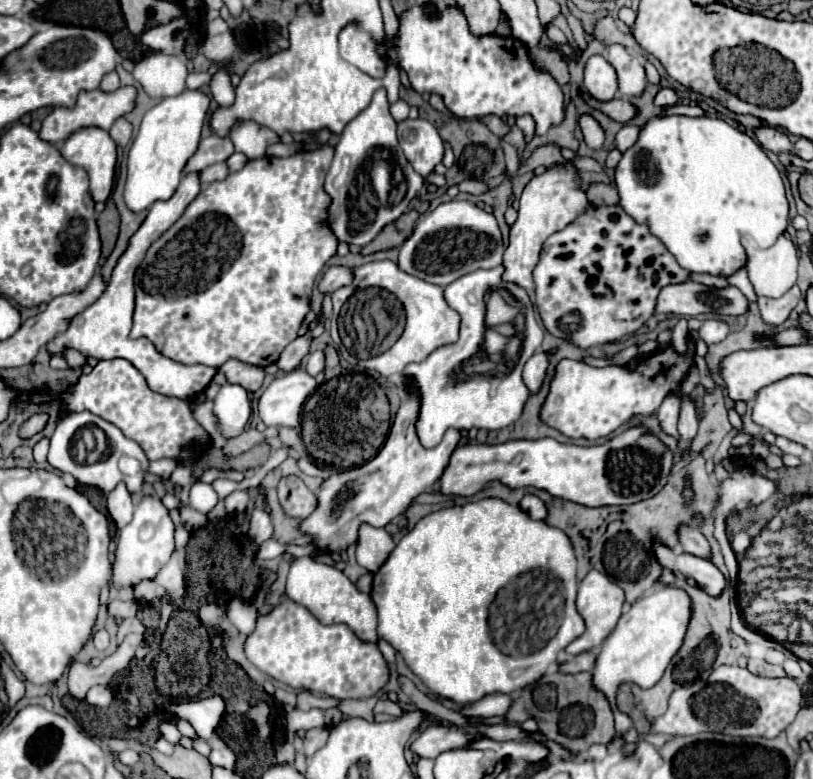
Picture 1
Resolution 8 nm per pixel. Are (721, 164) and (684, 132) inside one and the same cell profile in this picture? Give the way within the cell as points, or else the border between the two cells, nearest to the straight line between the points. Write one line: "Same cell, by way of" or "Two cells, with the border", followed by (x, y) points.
Same cell, by way of (703, 150)

